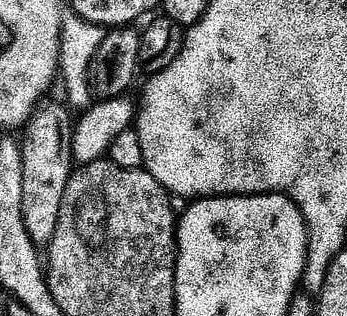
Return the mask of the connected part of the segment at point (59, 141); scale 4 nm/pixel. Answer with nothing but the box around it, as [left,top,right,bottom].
[20,103,76,245]

